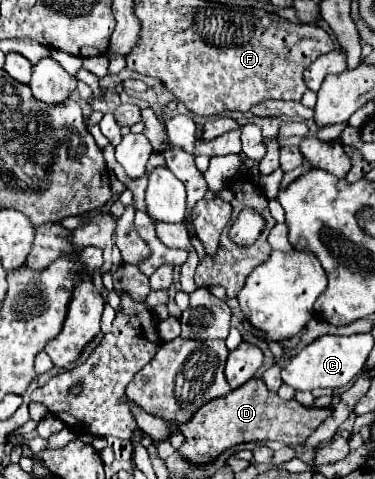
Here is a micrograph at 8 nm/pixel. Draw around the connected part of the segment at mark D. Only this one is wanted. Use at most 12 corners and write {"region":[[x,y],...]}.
{"region":[[253,377],[179,427],[179,453],[211,463],[243,441],[303,445],[331,415]]}

